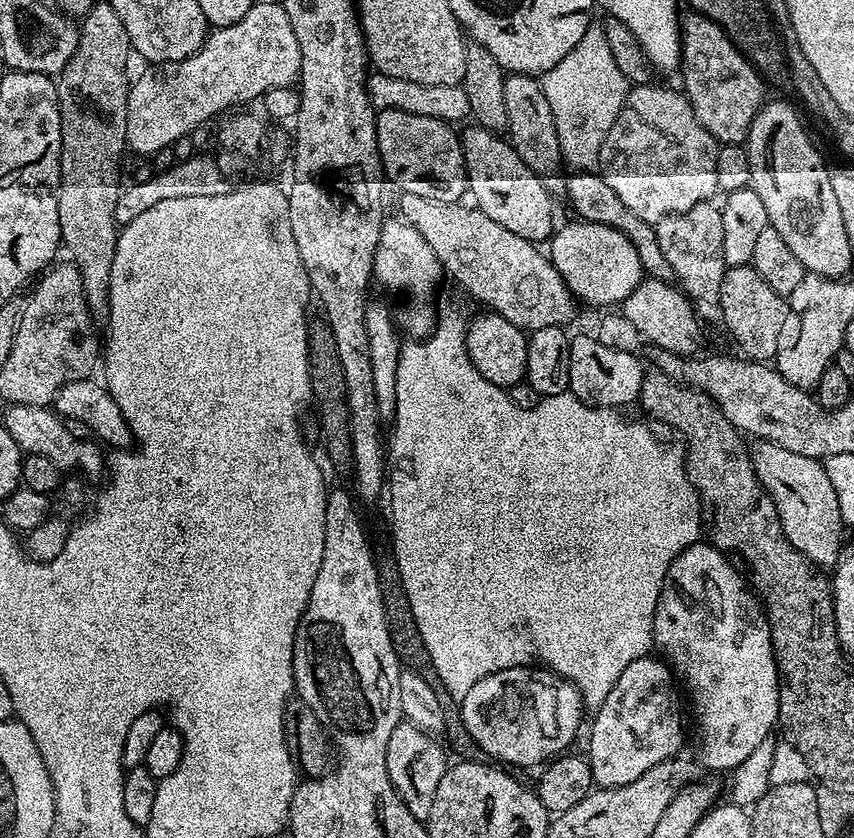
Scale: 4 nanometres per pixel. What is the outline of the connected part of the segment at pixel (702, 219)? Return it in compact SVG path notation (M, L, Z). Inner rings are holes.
M712 202L690 206L690 210L662 218L654 227L658 234L658 246L662 246L662 254L666 256L666 262L670 262L675 283L684 295L697 305L719 305L726 267L722 254L722 214L719 207Z

